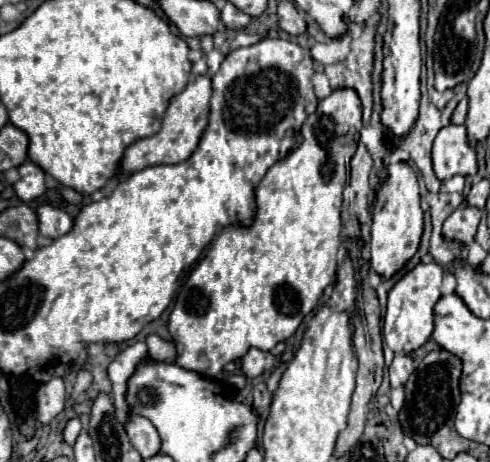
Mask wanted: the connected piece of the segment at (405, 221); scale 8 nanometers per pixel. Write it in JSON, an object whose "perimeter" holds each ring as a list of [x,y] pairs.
{"perimeter":[[[407,162],[387,164],[387,178],[377,188],[375,204],[371,210],[371,266],[373,270],[389,278],[393,276],[419,248],[419,238],[423,232],[423,210],[421,210],[421,190],[413,168]]]}

